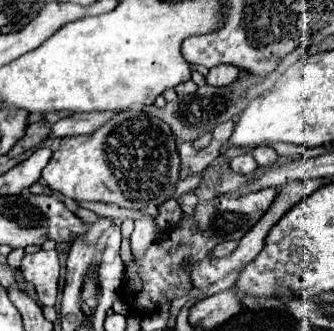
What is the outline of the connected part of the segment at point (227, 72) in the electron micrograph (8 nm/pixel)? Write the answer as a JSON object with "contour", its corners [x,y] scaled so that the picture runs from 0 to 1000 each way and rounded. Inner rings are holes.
{"contour":[[[644,196],[644,208],[632,208],[614,239],[626,257],[662,263],[662,257],[698,251],[710,239],[710,221],[716,221],[716,208],[704,196]]]}

